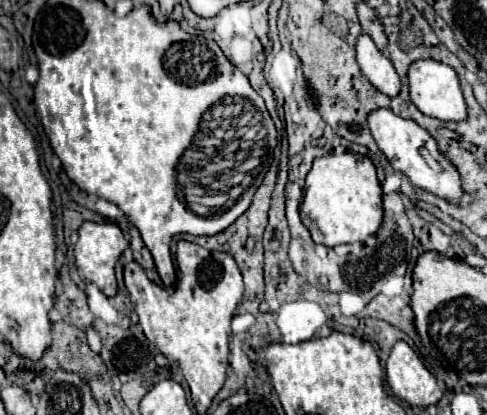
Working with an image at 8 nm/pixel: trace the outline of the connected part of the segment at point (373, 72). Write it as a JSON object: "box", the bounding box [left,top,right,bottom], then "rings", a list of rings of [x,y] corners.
{"box":[355,34,399,96],"rings":[[[361,34],[357,38],[355,52],[357,52],[359,68],[369,78],[369,82],[383,94],[397,96],[399,94],[399,76],[397,76],[391,60],[373,44],[373,40],[367,34]]]}

